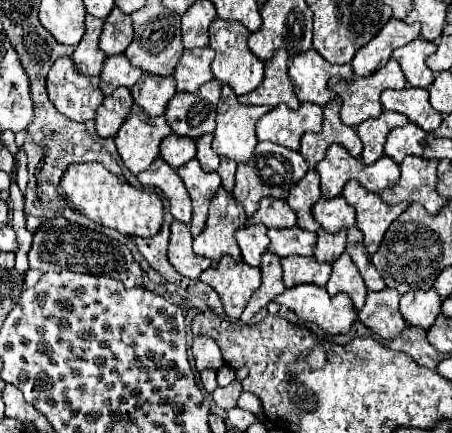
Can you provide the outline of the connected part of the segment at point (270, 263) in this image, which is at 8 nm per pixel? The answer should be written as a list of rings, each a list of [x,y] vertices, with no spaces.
[[[265,252],[263,262],[261,262],[261,286],[251,296],[249,304],[245,306],[241,314],[241,322],[249,322],[251,316],[255,316],[263,306],[267,306],[283,290],[285,286],[281,280],[281,258],[273,256],[271,252]]]

